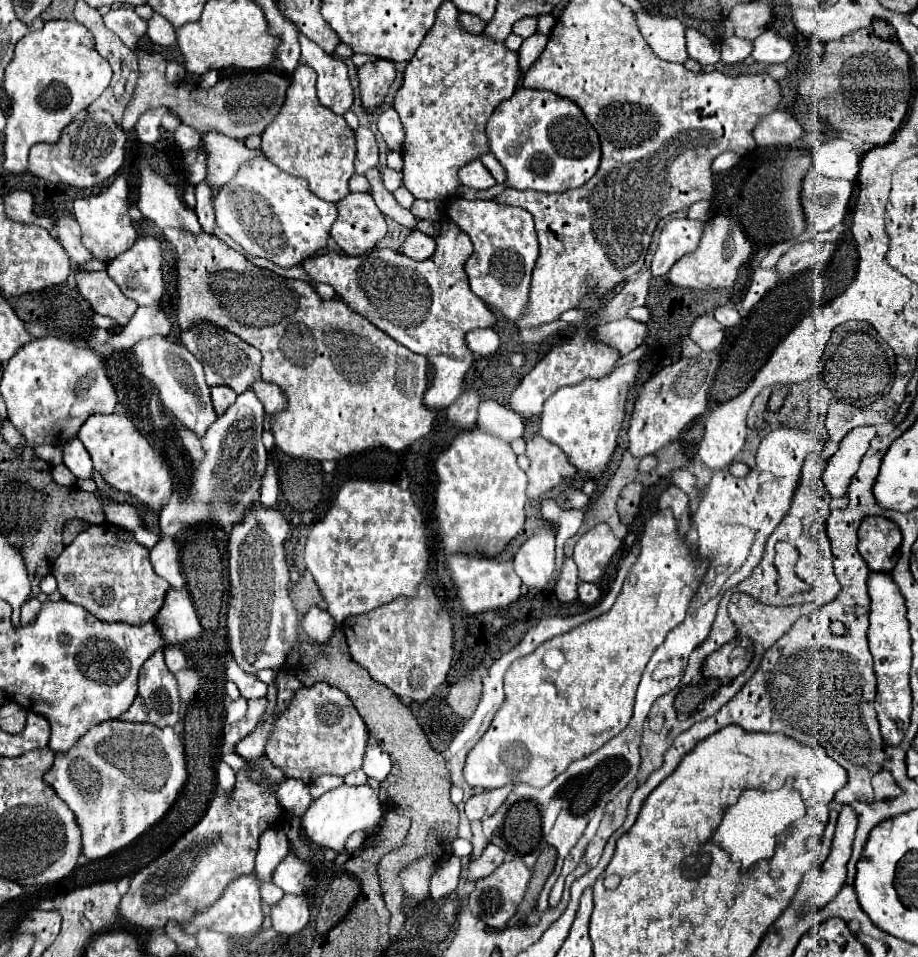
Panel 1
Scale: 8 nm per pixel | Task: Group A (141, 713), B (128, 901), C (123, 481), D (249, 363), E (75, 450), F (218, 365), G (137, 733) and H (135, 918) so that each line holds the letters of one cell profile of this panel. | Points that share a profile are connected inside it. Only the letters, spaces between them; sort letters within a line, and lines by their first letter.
A
B H
C
D F
E
G

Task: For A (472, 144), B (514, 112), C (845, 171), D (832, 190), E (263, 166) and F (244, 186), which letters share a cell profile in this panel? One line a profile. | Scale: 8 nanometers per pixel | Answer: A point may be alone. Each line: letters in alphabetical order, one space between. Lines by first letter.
A
B
C
D
E F

